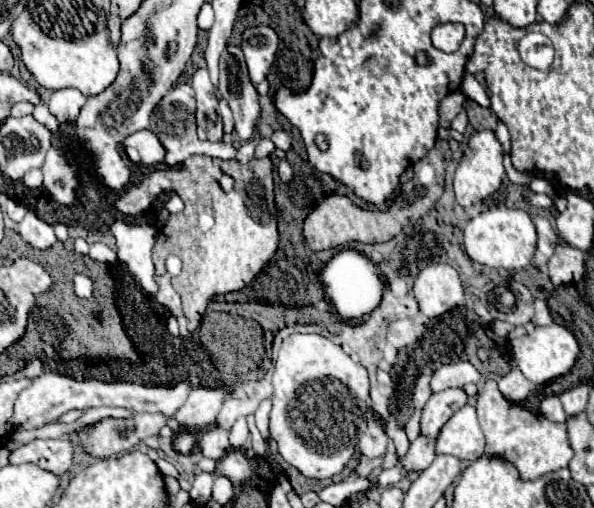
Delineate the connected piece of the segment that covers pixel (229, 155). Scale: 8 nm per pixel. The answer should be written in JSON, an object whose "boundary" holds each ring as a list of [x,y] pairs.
{"boundary":[[[177,83],[169,93],[161,99],[161,103],[155,107],[151,115],[151,131],[157,135],[165,149],[165,159],[163,163],[169,167],[175,167],[183,163],[191,155],[211,155],[211,157],[221,157],[221,159],[233,159],[235,157],[235,147],[231,143],[223,143],[223,147],[207,141],[199,141],[197,131],[195,131],[195,97],[193,89],[187,83]]]}

